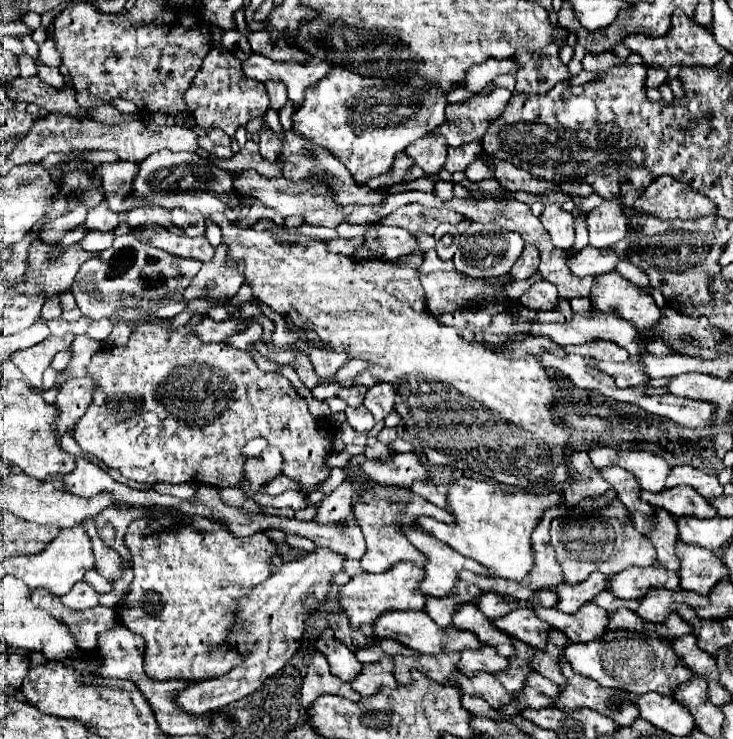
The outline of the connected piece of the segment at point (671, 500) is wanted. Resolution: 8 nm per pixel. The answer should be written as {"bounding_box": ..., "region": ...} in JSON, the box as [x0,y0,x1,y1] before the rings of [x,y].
{"bounding_box":[641,486,715,518],"region":[[[677,486],[671,490],[663,490],[661,494],[651,494],[641,490],[641,500],[655,508],[665,508],[673,516],[697,516],[697,518],[713,518],[715,510],[693,492],[689,486]]]}

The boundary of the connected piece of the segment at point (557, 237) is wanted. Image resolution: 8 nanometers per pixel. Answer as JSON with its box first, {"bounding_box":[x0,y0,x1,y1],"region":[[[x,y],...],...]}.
{"bounding_box":[541,202,575,250],"region":[[[547,202],[541,222],[557,248],[567,250],[573,246],[575,228],[573,228],[573,216],[569,212],[563,212],[561,208],[557,208],[555,202]]]}

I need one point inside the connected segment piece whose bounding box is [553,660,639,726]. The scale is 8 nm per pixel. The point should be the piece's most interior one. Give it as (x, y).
(578, 691)

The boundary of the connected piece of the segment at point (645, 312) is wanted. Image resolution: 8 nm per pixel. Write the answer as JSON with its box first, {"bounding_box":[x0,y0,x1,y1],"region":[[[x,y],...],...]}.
{"bounding_box":[591,272,677,356],"region":[[[609,272],[609,274],[597,276],[597,284],[593,286],[593,292],[591,292],[591,304],[593,304],[593,308],[597,308],[599,312],[605,312],[605,314],[617,310],[621,318],[629,320],[629,322],[639,330],[639,336],[647,342],[647,344],[645,344],[645,354],[647,354],[647,352],[657,352],[657,356],[677,354],[677,350],[673,350],[673,348],[667,346],[663,340],[653,338],[653,336],[649,334],[649,328],[655,326],[657,320],[661,318],[661,312],[659,312],[659,308],[655,306],[653,298],[647,296],[647,294],[643,294],[643,292],[639,292],[637,286],[633,286],[633,284],[631,284],[629,280],[625,280],[621,274]]]}

